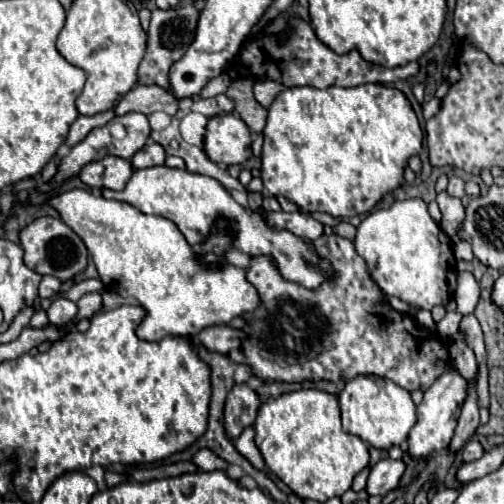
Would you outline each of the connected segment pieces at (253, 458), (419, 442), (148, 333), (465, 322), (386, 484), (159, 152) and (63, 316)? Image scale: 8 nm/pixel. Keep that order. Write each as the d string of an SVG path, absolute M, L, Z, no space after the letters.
M247 427L247 429L239 435L239 439L235 441L235 449L237 449L255 469L263 471L283 493L287 493L287 495L292 494L291 489L289 489L279 477L275 477L275 473L271 473L271 471L267 469L267 465L265 465L261 453L259 453L259 449L257 449L257 445L255 445L255 431L253 431L253 427Z
M453 367L451 371L443 373L427 391L423 401L417 405L417 425L411 429L409 437L407 437L407 453L413 459L423 461L427 455L437 453L447 449L449 441L453 439L455 433L455 425L461 413L461 405L467 397L467 381L457 373L457 369Z
M73 189L57 195L53 193L45 201L45 205L51 205L55 211L59 211L61 219L83 239L99 271L103 287L107 291L119 293L121 297L133 297L145 309L147 315L141 321L141 325L135 329L137 337L143 341L161 341L167 335L193 337L205 327L225 325L233 317L239 317L241 313L251 311L255 309L255 305L259 305L259 295L255 287L245 279L243 269L233 267L229 263L221 265L221 269L211 269L201 265L197 261L197 251L185 241L175 223L167 221L165 217L145 215L139 209L131 207L129 203L113 199L109 201L91 189Z
M465 315L461 319L461 335L463 341L473 349L477 363L479 363L479 379L477 379L477 395L479 395L479 407L489 407L489 391L487 391L487 351L483 343L483 331L477 321L477 317Z
M383 459L375 467L371 467L367 487L365 491L369 495L381 495L385 497L389 491L393 491L405 471L403 461L393 461L393 459Z
M159 143L145 145L141 151L137 151L131 157L131 163L133 163L133 169L145 169L145 167L163 165L165 163L165 149Z
M55 299L49 309L47 309L47 315L49 315L49 321L53 325L63 325L63 323L69 323L75 319L77 315L77 303L69 301L69 299Z

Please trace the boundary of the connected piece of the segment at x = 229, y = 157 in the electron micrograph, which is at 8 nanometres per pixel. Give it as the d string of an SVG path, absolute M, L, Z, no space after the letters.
M215 115L207 123L203 151L223 167L245 163L251 157L251 131L239 115Z

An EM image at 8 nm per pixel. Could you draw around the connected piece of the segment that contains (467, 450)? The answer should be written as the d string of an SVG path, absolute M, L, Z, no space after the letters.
M469 439L463 447L463 461L475 461L483 455L483 447L477 439Z

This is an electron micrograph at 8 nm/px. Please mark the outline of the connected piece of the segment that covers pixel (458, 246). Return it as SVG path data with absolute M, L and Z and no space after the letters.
M459 239L459 241L455 243L455 257L457 257L457 259L467 259L467 261L471 261L471 259L473 259L471 245L469 245L467 241Z

